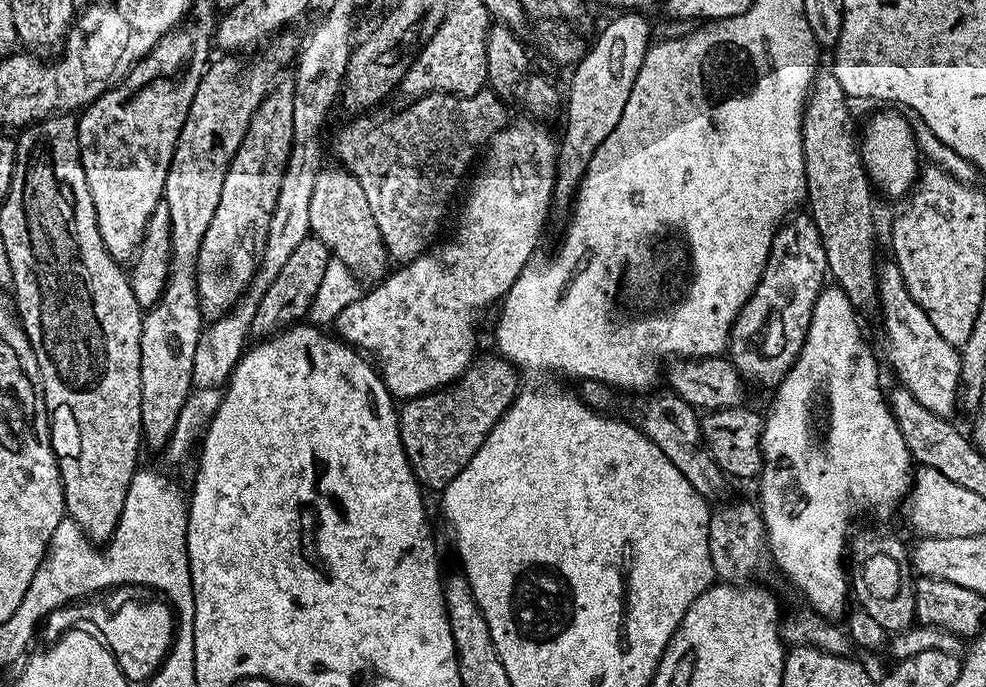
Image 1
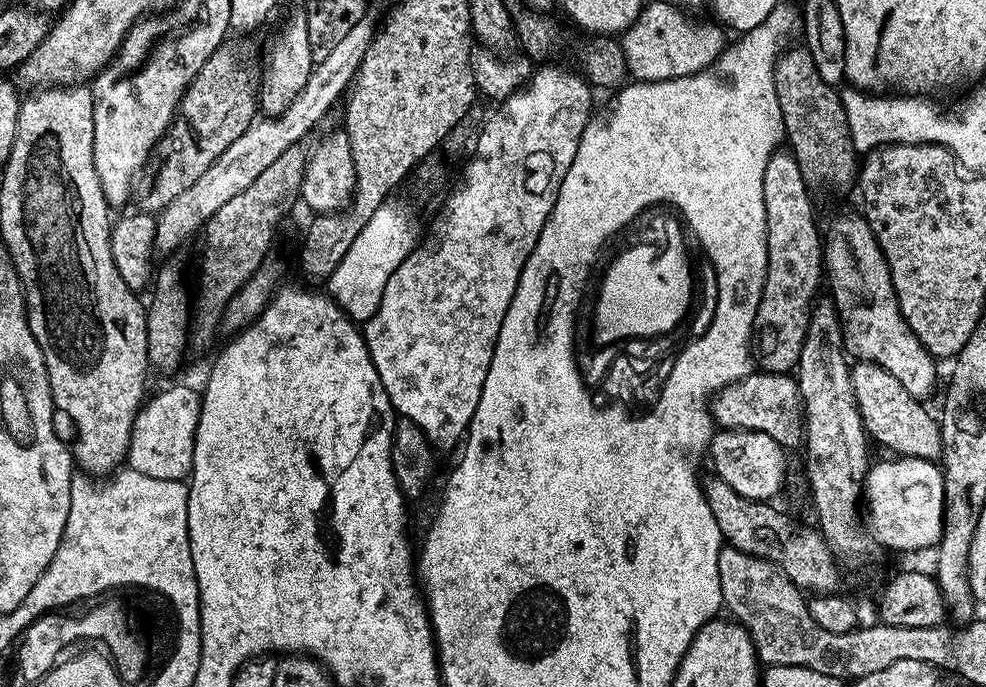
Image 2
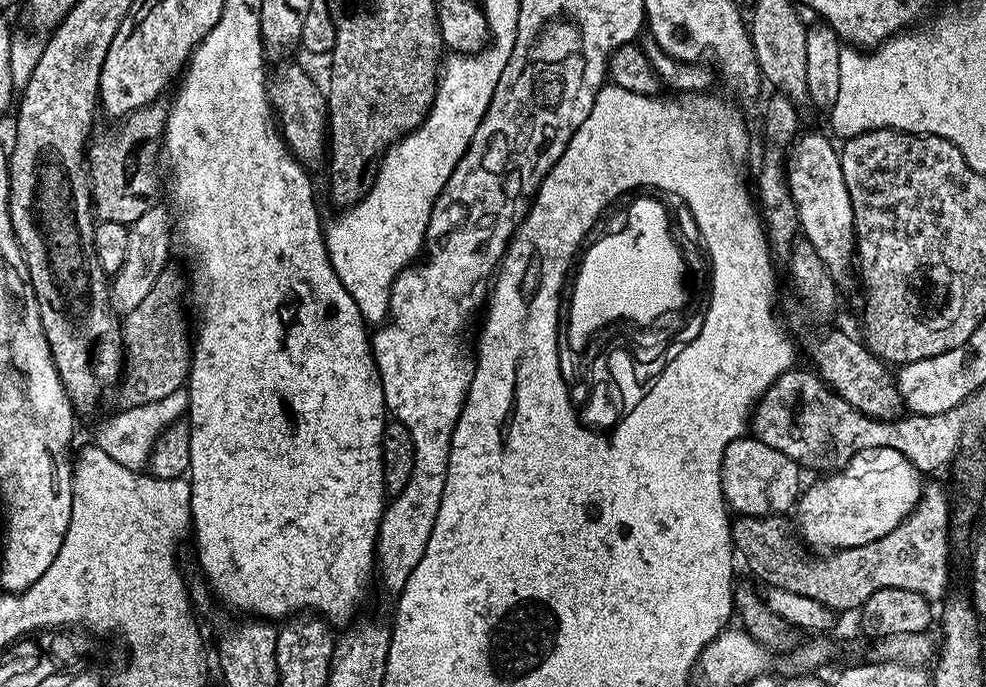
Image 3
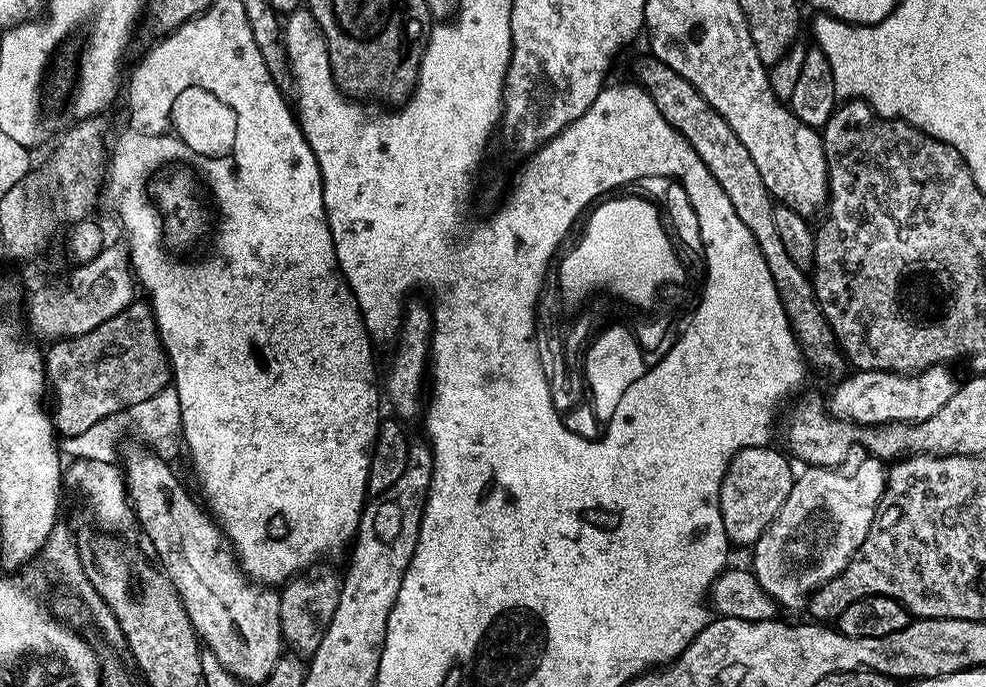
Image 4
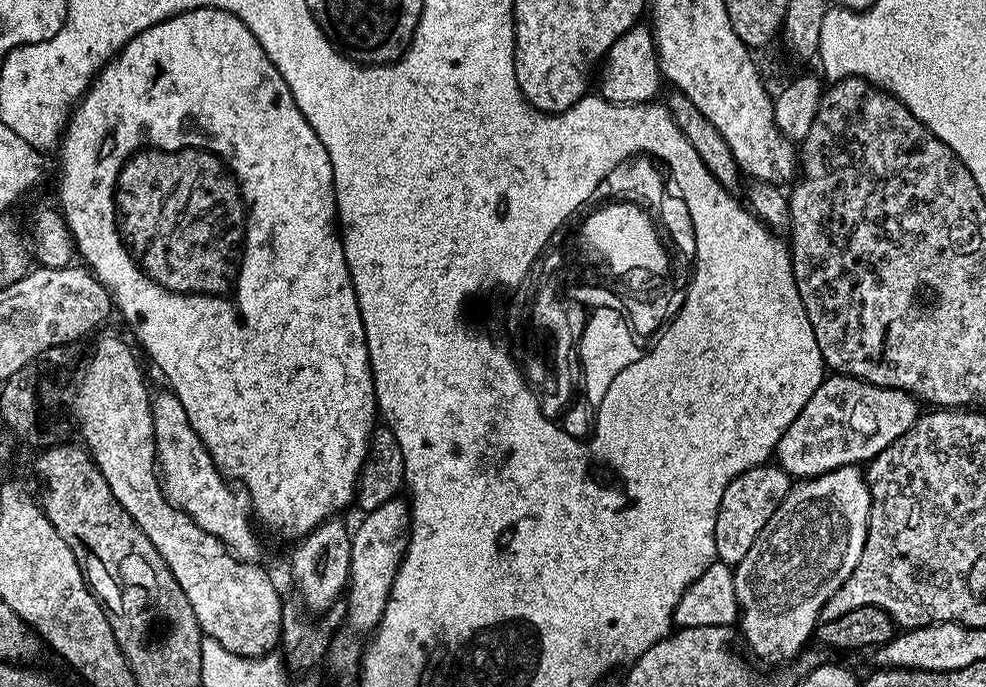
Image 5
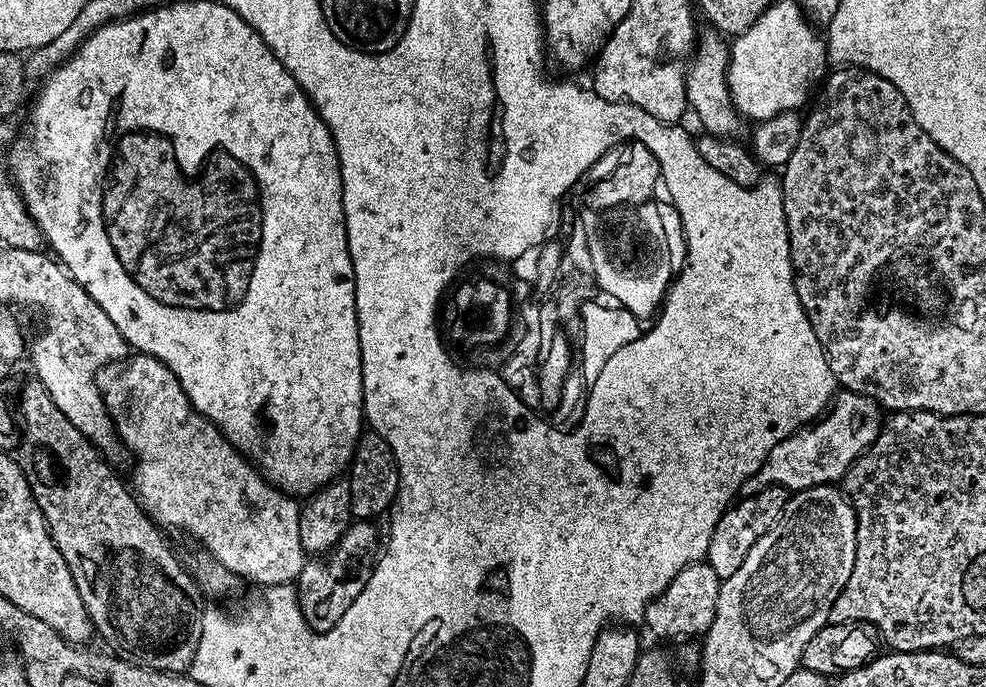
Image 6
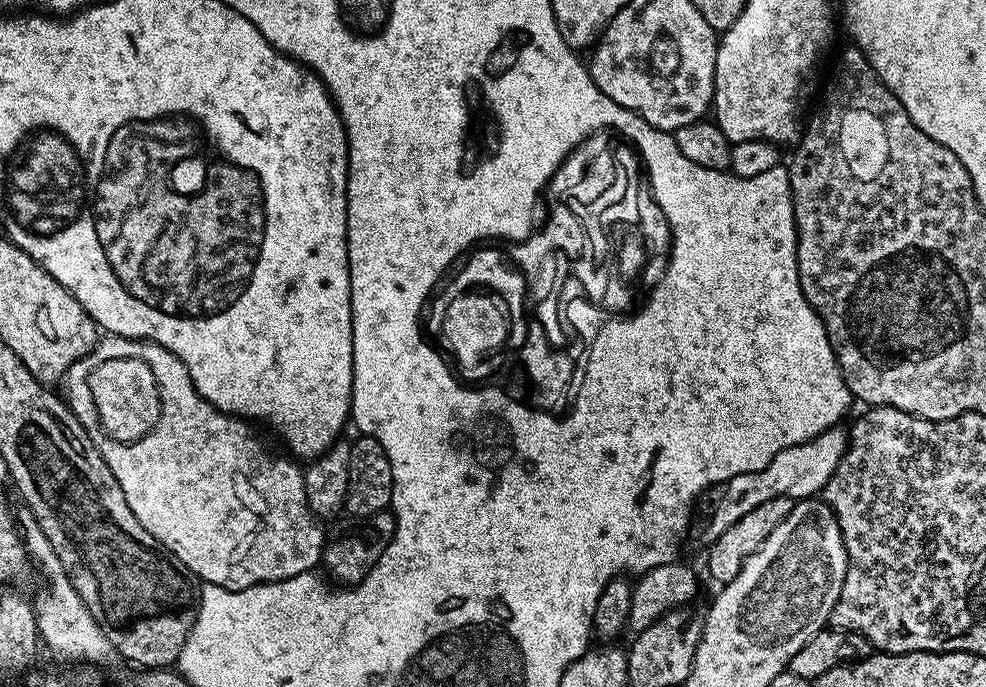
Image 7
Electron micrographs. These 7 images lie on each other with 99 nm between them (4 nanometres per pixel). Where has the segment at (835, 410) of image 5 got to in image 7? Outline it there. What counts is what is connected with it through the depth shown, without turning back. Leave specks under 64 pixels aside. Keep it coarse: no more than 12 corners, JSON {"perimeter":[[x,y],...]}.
{"perimeter":[[837,426],[715,493],[705,541],[750,510],[823,493],[848,449]]}

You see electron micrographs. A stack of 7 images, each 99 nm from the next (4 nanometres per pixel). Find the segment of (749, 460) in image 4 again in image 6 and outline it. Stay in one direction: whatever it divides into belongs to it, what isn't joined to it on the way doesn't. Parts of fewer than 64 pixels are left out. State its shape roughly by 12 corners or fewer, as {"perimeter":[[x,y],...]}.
{"perimeter":[[772,484],[720,516],[706,562],[723,581],[784,514]]}

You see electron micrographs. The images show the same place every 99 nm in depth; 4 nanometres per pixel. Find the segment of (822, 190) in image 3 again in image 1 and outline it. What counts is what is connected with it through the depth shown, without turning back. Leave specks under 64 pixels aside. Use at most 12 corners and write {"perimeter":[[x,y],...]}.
{"perimeter":[[895,259],[878,268],[888,360],[927,410],[951,417],[960,349],[910,298]]}

